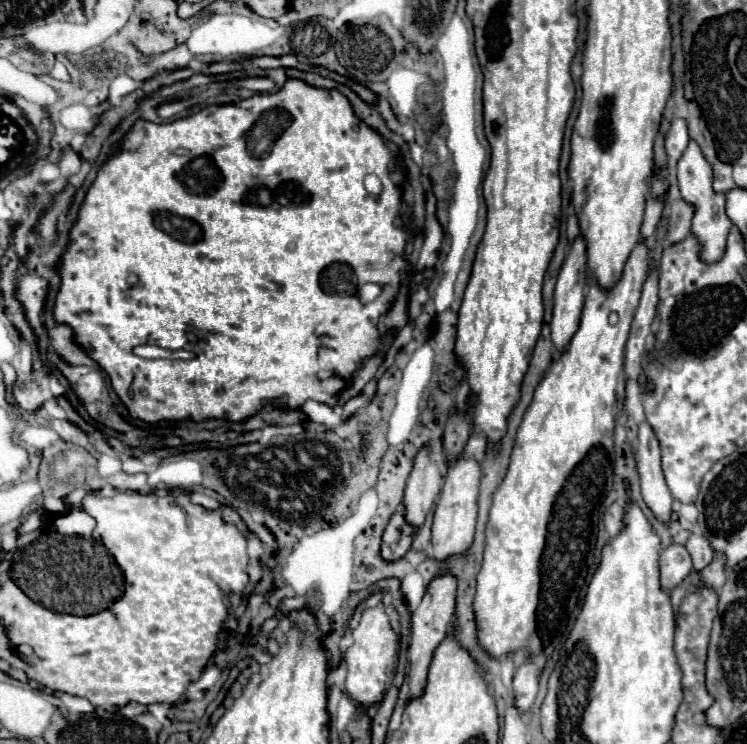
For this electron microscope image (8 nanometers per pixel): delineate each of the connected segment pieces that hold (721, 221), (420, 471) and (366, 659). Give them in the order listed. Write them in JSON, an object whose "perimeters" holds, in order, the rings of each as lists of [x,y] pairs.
{"perimeters":[[[[689,142],[683,158],[679,160],[677,180],[679,180],[679,190],[681,190],[683,200],[695,206],[695,214],[691,220],[691,232],[701,246],[701,250],[699,250],[701,260],[705,260],[707,264],[721,260],[721,256],[725,254],[725,248],[727,248],[731,220],[725,214],[725,194],[713,190],[713,186],[711,186],[713,184],[713,170],[711,170],[709,162],[705,160],[697,142]]],[[[423,448],[417,458],[413,472],[407,480],[405,496],[403,496],[403,516],[409,526],[419,530],[433,506],[437,492],[441,490],[443,476],[435,462],[431,462],[429,448]]],[[[379,604],[371,610],[365,610],[361,616],[359,626],[353,630],[353,646],[345,652],[345,666],[347,666],[347,680],[345,690],[347,694],[363,708],[371,708],[377,700],[385,694],[393,670],[395,670],[395,652],[397,652],[397,634],[389,626],[389,616],[385,614],[385,606]]]]}

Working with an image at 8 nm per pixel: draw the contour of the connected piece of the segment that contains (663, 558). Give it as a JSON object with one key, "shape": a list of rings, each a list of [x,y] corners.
{"shape":[[[671,544],[659,556],[659,572],[661,572],[661,590],[671,592],[691,574],[691,556],[685,546]]]}

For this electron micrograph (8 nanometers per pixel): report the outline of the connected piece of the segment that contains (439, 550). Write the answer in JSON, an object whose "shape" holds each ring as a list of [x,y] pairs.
{"shape":[[[459,458],[457,464],[451,464],[445,476],[445,486],[441,500],[435,508],[435,518],[433,518],[433,552],[431,558],[443,562],[453,556],[465,554],[471,544],[473,544],[473,534],[475,534],[475,520],[477,520],[477,494],[479,494],[479,480],[481,480],[481,468],[475,460],[465,460]]]}

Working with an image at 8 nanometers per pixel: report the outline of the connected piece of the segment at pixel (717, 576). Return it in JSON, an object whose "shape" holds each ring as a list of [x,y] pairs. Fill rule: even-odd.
{"shape":[[[717,556],[705,570],[699,572],[699,578],[707,588],[719,590],[725,584],[725,556]]]}

